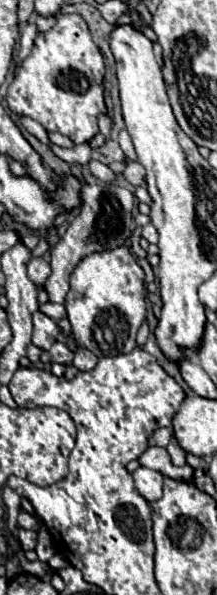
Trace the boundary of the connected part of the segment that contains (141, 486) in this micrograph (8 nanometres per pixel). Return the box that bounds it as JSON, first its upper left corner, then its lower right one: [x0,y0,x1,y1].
[133,466,164,503]

